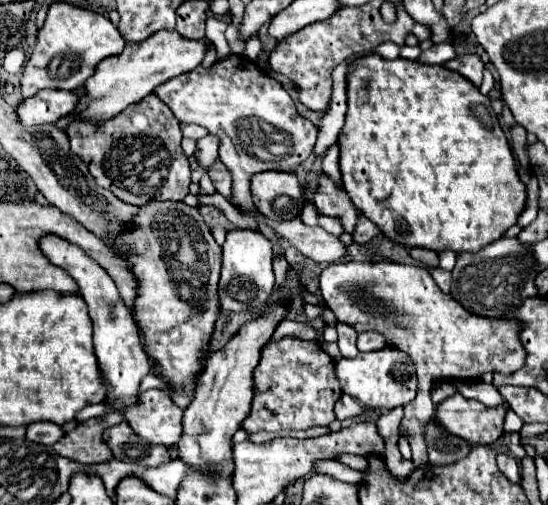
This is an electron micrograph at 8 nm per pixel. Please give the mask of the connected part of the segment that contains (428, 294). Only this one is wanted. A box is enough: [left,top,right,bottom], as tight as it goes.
[320,262,526,468]

